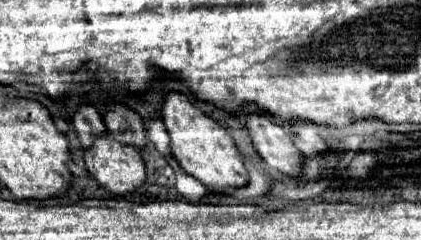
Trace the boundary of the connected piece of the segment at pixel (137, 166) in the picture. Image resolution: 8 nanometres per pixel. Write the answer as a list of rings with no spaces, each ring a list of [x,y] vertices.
[[[113,134],[97,136],[85,150],[87,170],[113,194],[133,192],[145,182],[145,166],[137,148],[121,144]]]

